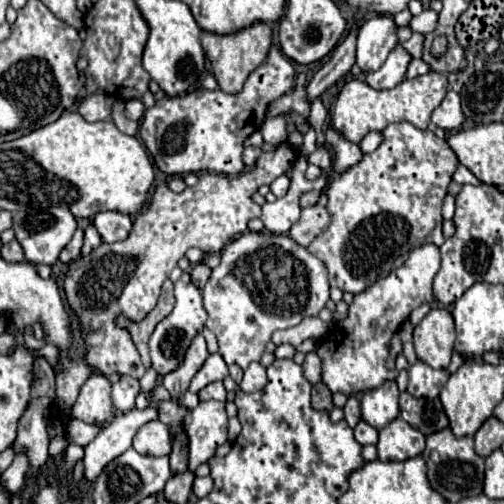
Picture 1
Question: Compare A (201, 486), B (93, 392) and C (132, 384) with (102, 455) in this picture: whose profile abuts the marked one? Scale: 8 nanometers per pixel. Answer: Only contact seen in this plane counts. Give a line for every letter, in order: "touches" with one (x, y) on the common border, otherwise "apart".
A: apart
B: touches (109, 421)
C: touches (125, 411)

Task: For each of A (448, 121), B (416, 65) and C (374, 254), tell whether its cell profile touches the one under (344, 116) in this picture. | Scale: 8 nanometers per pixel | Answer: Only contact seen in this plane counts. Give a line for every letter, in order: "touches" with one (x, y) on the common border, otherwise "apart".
A: touches (436, 106)
B: touches (417, 76)
C: touches (407, 122)

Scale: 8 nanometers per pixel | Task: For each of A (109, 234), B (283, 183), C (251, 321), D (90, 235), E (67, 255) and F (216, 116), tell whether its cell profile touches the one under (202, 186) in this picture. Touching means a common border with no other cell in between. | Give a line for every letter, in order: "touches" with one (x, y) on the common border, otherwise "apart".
A: touches (124, 238)
B: touches (278, 176)
C: touches (232, 240)
D: touches (92, 250)
E: touches (74, 260)
F: touches (223, 173)

